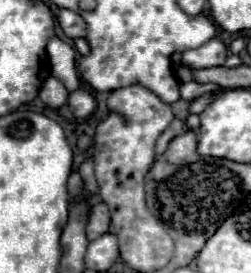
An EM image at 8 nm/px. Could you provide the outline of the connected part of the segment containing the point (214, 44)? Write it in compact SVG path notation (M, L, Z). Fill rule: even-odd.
M210 39L208 43L204 43L204 47L182 53L182 63L194 69L224 65L224 61L226 61L226 47L218 39Z

